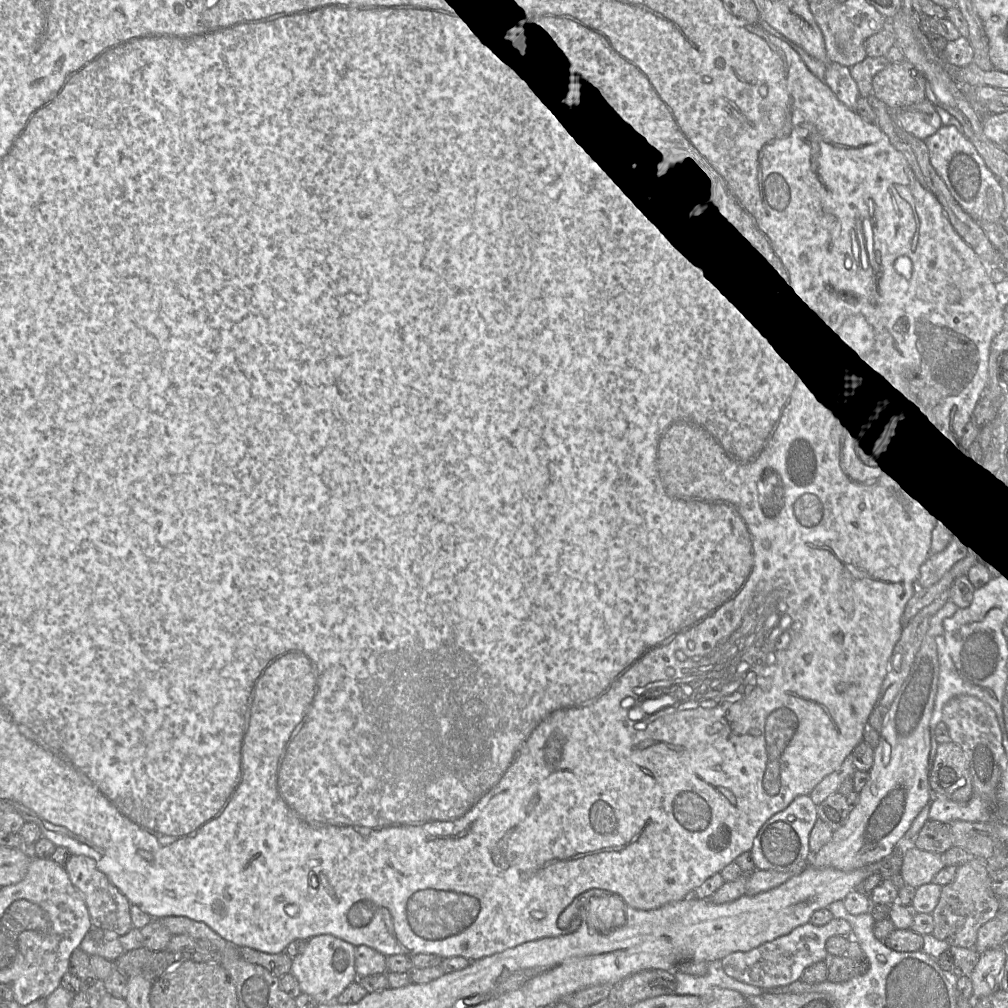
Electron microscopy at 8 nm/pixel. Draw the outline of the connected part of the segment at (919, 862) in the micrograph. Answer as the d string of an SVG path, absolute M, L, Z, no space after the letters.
M913 843L905 846L901 874L906 884L918 888L930 883L944 867L941 854L920 850Z

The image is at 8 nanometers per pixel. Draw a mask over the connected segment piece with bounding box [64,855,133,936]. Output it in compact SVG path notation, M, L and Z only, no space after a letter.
M71 855L64 866L73 886L78 890L86 903L93 927L113 931L119 936L128 933L132 928L130 901L98 869L93 858L84 855Z

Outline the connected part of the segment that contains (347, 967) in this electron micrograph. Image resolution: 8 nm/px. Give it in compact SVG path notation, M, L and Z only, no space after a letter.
M331 934L313 936L307 940L302 953L293 957L290 973L297 978L301 991L313 996L319 1004L335 1002L338 995L358 979L355 948L350 942Z

